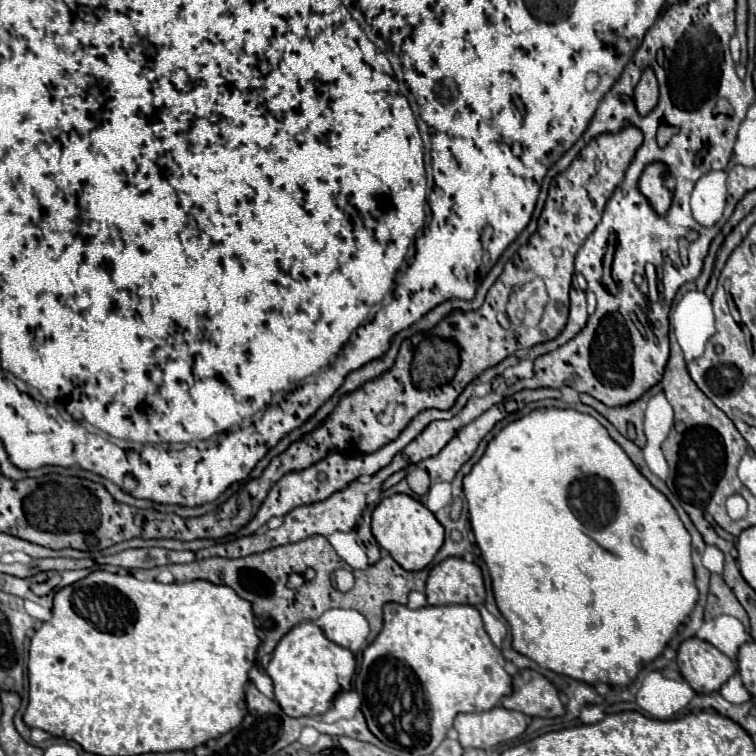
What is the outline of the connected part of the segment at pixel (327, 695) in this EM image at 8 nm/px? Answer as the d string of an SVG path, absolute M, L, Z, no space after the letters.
M312 622L294 626L274 648L272 660L266 668L268 676L274 682L276 702L292 718L324 714L332 706L336 694L350 690L354 670L356 660L352 652L330 642L324 632Z

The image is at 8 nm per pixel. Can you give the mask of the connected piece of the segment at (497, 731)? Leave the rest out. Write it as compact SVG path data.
M496 706L488 712L458 714L454 720L462 748L492 748L518 738L526 730L526 716L516 710Z

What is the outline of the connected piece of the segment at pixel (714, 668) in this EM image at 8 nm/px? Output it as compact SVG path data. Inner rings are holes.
M688 638L680 644L676 664L684 680L698 694L718 692L736 672L736 666L728 656L720 654L720 650L716 650L712 644L700 642L698 638Z

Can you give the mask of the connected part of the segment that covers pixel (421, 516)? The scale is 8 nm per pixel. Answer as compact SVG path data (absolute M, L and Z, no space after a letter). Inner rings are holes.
M394 494L384 498L372 512L372 534L376 542L410 572L424 570L444 544L444 528L436 516L416 498L408 494Z

